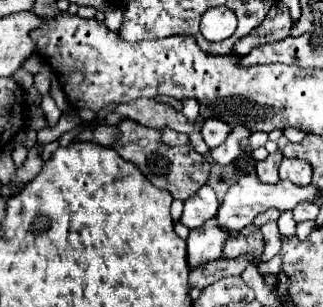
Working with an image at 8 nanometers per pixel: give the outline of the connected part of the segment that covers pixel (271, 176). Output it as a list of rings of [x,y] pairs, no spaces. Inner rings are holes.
[[[275,151],[275,153],[269,153],[269,157],[267,157],[265,161],[257,163],[255,171],[257,171],[259,179],[261,179],[261,181],[267,181],[267,183],[275,183],[275,181],[279,181],[277,169],[279,169],[279,163],[281,163],[281,159],[283,159],[283,153]]]

